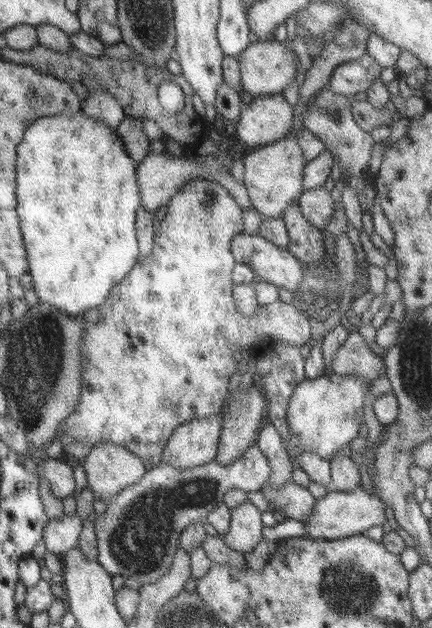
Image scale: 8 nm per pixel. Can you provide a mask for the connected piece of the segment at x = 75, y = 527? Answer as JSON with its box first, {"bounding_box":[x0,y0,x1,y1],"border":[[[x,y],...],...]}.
{"bounding_box":[43,513,83,556],"border":[[[77,513],[63,515],[61,519],[51,518],[43,534],[47,551],[61,556],[73,550],[78,546],[82,528],[83,521]]]}

